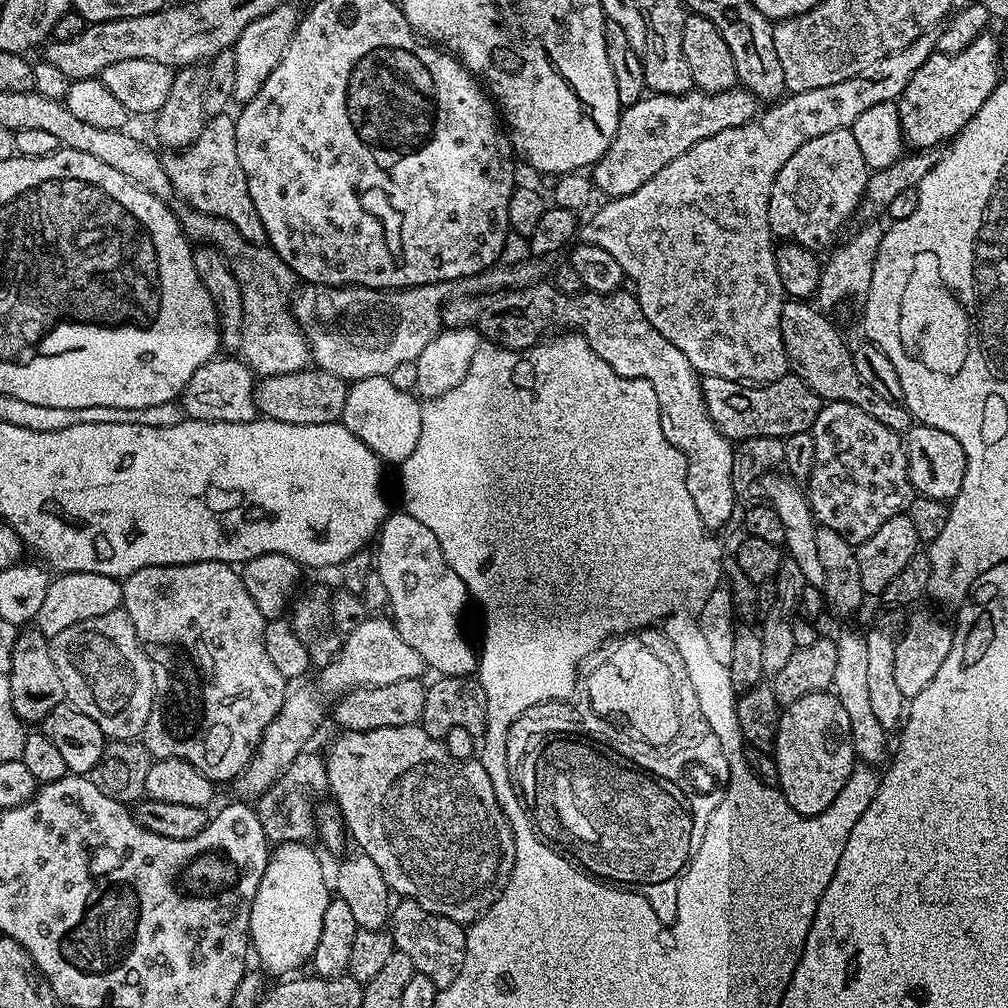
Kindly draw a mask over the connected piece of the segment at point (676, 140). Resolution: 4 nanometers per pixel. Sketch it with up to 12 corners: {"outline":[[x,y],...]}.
{"outline":[[648,94],[590,169],[597,193],[646,186],[694,142],[750,122],[756,97]]}

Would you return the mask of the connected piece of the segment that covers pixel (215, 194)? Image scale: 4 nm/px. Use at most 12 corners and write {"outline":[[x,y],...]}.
{"outline":[[211,117],[162,163],[175,195],[264,244],[236,122]]}

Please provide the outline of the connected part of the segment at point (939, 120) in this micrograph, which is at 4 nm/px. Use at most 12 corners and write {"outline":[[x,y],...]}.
{"outline":[[979,36],[926,58],[898,101],[919,150],[959,136],[1001,79]]}

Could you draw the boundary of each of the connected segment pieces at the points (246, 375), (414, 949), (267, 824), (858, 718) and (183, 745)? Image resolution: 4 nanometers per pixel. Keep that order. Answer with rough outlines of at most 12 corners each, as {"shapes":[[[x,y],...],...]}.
{"shapes":[[[207,360],[186,382],[190,420],[257,419],[254,373]],[[401,899],[390,912],[395,951],[436,989],[466,958],[458,922]],[[301,752],[255,801],[273,845],[311,841],[325,757]],[[861,633],[837,635],[831,691],[850,718],[857,757],[883,765],[889,733],[870,703]],[[231,564],[123,585],[154,670],[148,755],[235,781],[282,710]]]}

